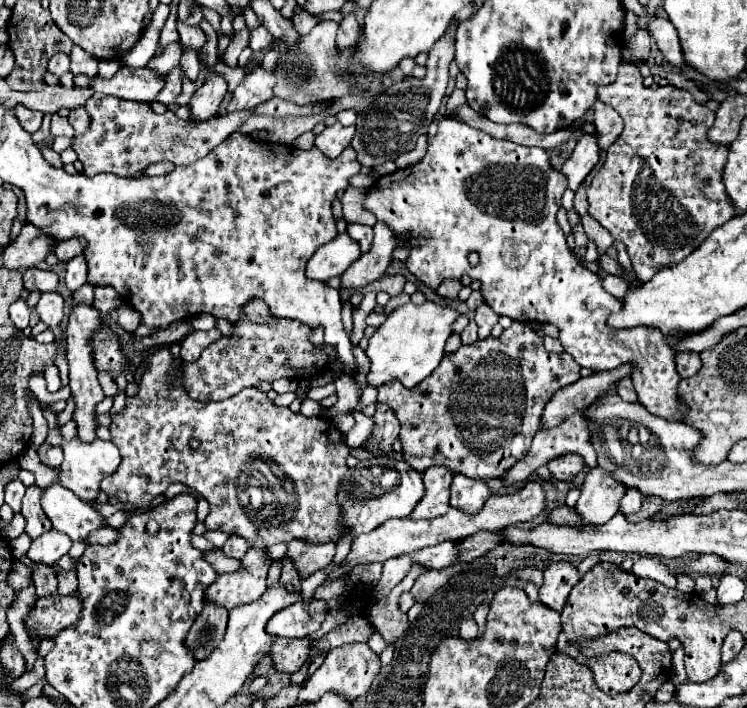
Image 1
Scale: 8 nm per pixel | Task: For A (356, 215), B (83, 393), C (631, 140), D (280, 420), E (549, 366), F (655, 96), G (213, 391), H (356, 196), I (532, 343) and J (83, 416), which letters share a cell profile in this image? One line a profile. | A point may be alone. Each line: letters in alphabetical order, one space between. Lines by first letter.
A H
B J
C F
D
E I
G

